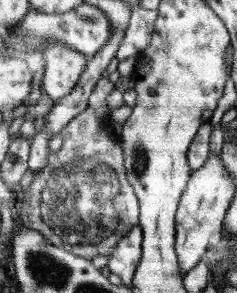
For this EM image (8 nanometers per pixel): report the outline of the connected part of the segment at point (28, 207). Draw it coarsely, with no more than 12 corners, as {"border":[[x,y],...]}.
{"border":[[97,82],[16,198],[24,225],[86,259],[139,225]]}

